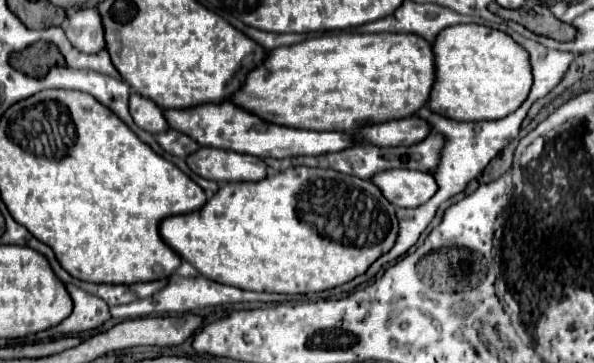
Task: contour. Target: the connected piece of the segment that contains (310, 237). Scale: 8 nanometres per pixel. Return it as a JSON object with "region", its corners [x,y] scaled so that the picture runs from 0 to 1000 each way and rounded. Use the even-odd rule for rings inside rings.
{"region":[[[490,460],[433,504],[379,510],[335,581],[271,609],[268,636],[274,664],[348,769],[416,802],[527,807],[571,791],[611,758],[631,713],[658,691],[672,609],[665,570],[628,499],[557,466]]]}

